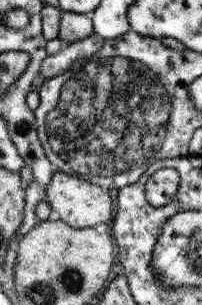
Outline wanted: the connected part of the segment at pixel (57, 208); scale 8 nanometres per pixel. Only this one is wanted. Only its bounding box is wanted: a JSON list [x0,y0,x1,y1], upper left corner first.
[45,170,112,228]

